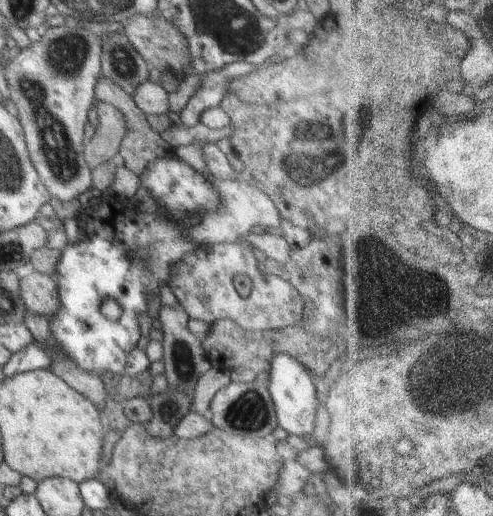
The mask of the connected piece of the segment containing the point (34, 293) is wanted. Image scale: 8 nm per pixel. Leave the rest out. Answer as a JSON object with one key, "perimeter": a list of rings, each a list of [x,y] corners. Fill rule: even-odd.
{"perimeter":[[[21,271],[18,286],[26,309],[32,313],[50,320],[60,308],[58,286],[51,275]]]}

